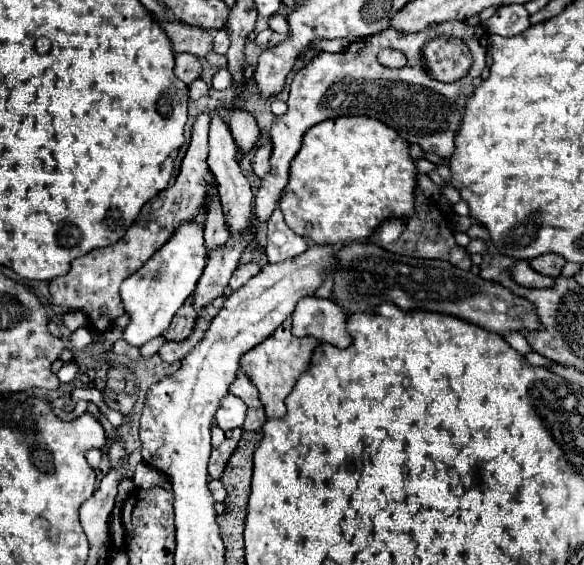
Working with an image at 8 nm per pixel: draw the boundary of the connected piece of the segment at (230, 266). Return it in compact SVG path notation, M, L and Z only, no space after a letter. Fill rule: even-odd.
M441 22L441 24L431 24L429 28L415 32L415 34L403 34L397 32L395 28L385 30L381 34L375 34L373 38L363 38L361 42L351 44L349 48L357 50L347 50L341 54L329 54L321 52L317 58L311 60L309 66L299 70L291 82L289 90L289 100L287 100L287 112L283 116L277 116L271 128L271 142L273 142L273 156L271 156L271 172L261 180L259 192L255 196L253 204L253 220L249 224L249 232L245 230L243 234L231 236L223 246L213 250L209 254L209 262L203 270L203 276L199 278L197 290L193 294L195 310L201 312L211 300L223 294L223 290L229 284L231 274L239 266L239 258L243 250L249 246L253 240L253 234L257 232L257 224L263 224L269 220L273 210L277 208L277 202L283 196L283 188L289 178L289 164L295 158L297 150L301 148L303 134L329 118L335 116L371 116L381 120L383 124L391 126L393 130L401 132L403 138L409 144L419 144L425 152L435 152L441 158L449 158L453 154L453 138L455 132L461 124L461 118L465 114L465 102L473 92L473 80L481 76L481 70L485 68L485 54L487 54L487 44L485 44L485 34L481 36L481 26L469 26L465 22ZM441 34L451 34L457 38L463 38L465 44L469 46L475 62L469 70L469 74L453 84L441 84L433 80L423 68L421 68L421 46L437 38ZM383 48L393 48L399 50L407 56L405 68L391 70L385 68L377 62L377 54Z

